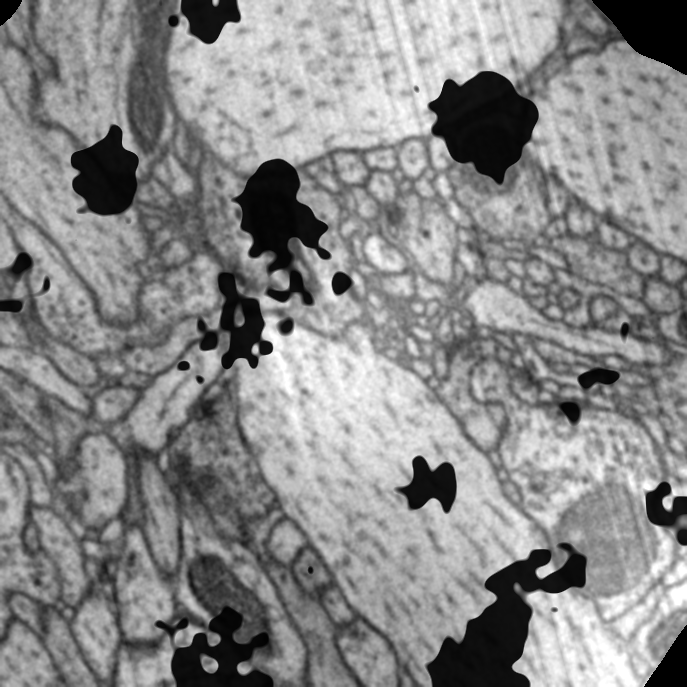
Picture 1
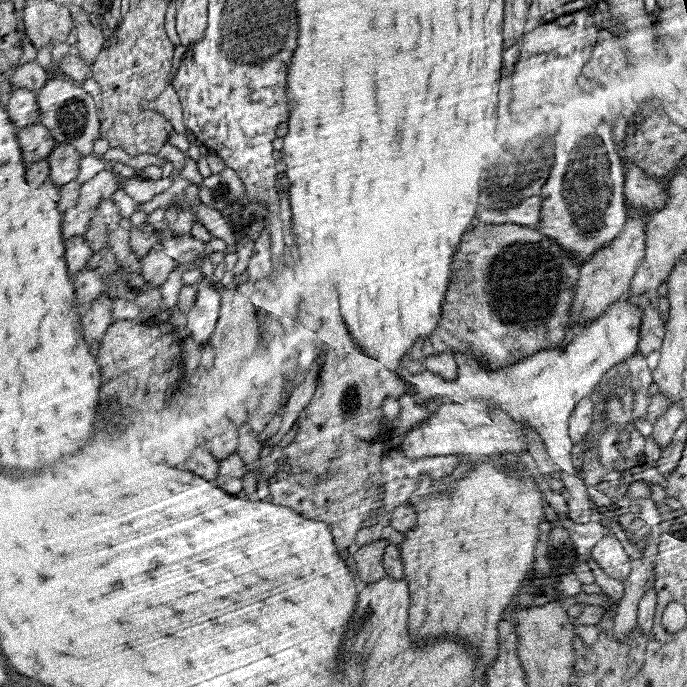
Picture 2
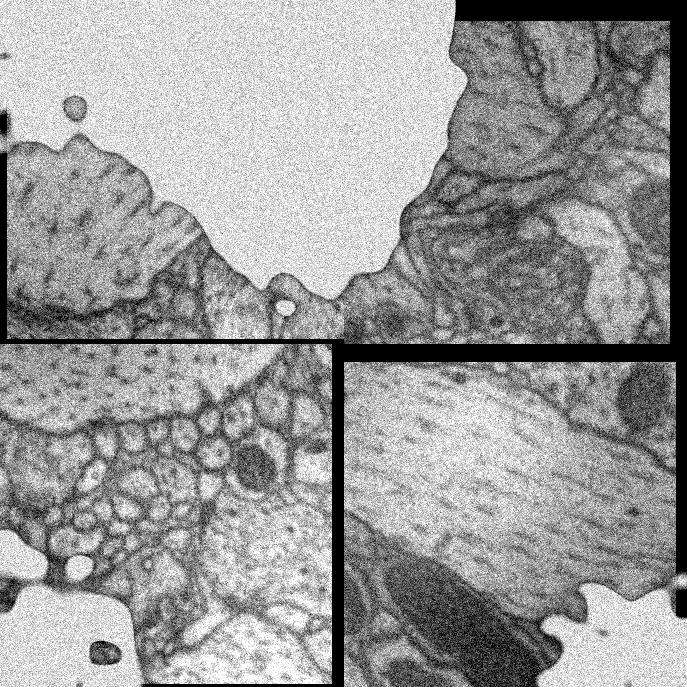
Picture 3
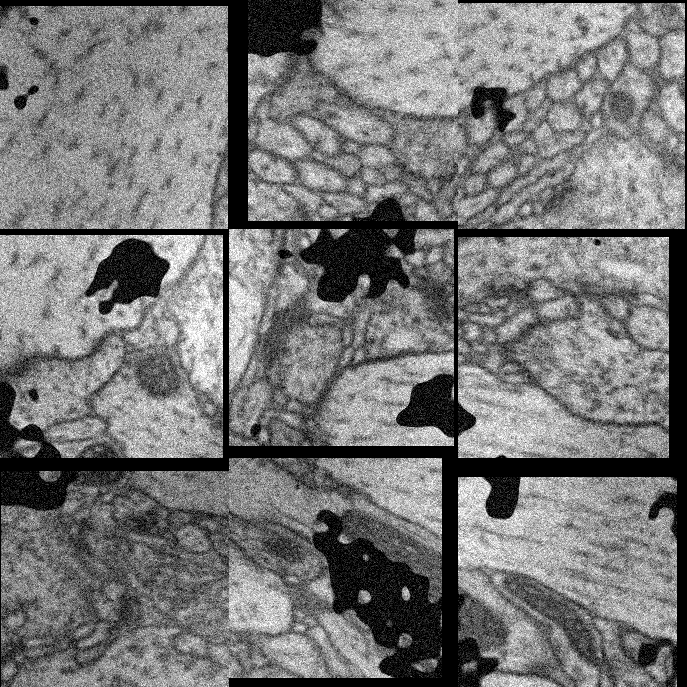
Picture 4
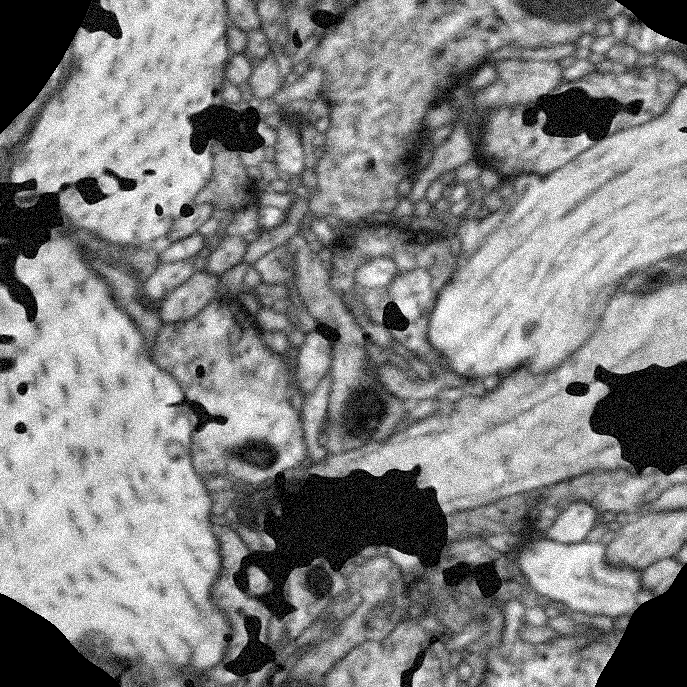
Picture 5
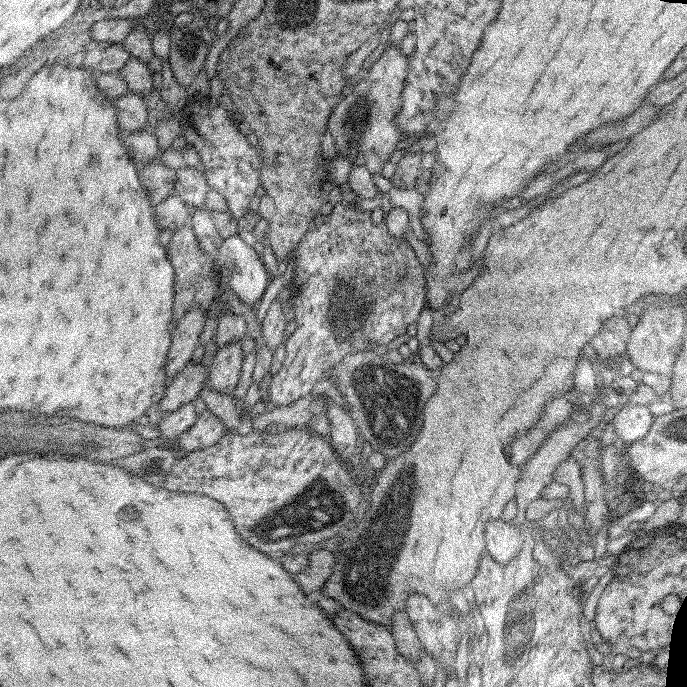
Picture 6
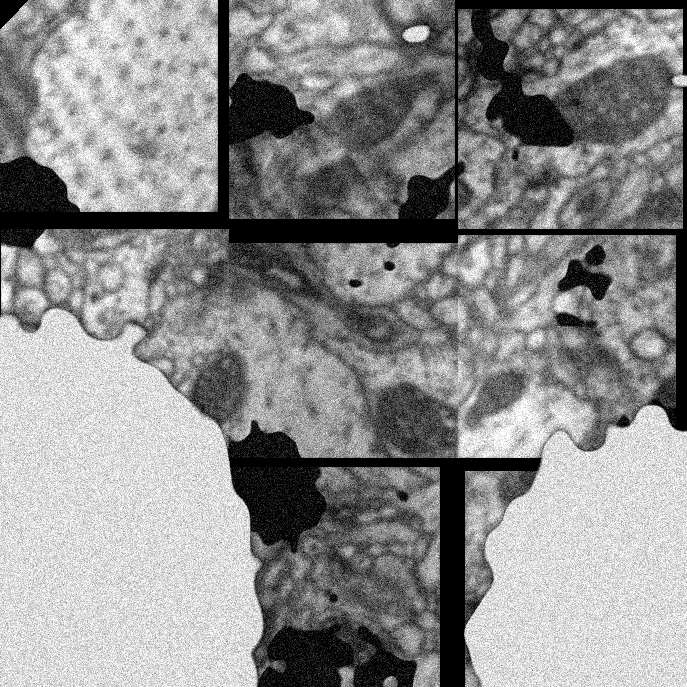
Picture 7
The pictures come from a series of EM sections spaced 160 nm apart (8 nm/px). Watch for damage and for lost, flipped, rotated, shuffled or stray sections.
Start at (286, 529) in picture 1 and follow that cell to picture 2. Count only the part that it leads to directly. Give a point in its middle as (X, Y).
(526, 214)

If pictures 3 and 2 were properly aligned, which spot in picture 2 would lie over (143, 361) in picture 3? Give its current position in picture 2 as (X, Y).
(10, 291)

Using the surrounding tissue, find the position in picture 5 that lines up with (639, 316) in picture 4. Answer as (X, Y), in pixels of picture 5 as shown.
(508, 62)

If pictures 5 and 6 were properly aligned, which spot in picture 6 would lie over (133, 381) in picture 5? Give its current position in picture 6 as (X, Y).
(171, 502)

